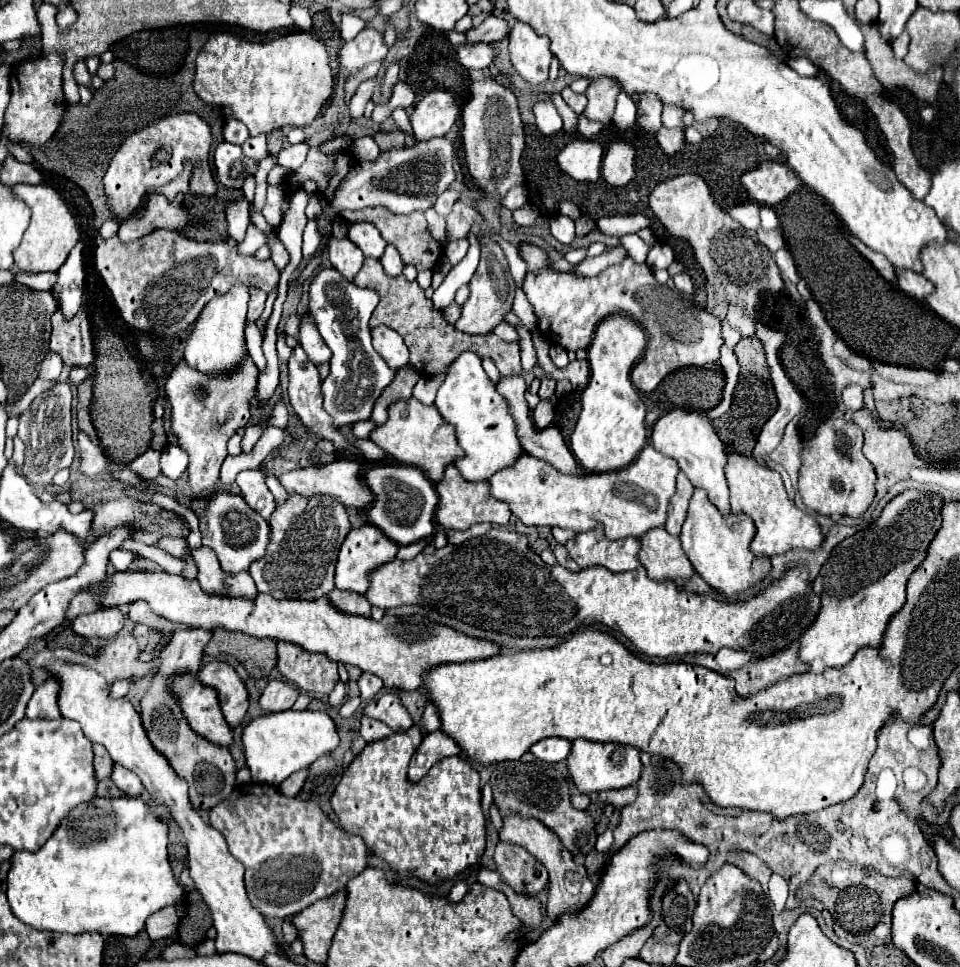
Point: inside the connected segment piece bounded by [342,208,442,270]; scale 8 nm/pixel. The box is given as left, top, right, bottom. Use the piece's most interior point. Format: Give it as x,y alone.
408,234

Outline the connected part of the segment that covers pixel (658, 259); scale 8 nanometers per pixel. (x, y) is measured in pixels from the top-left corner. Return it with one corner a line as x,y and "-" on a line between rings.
656,244
656,246
648,252
648,260
646,260
646,264
650,266
652,272
662,270
662,268
668,268
672,262
674,262
674,252
672,252
672,248
666,246
666,244

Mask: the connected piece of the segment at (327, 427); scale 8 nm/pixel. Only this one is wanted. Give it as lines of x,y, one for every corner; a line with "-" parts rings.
296,346
292,352
292,358
288,362
290,370
290,386
288,396
294,412
300,416
306,428
312,428
312,432
320,438
332,440
334,448
340,452
346,444
346,436
338,432
330,424
330,416
322,408
322,394
320,394
320,376
314,364
306,358
302,346

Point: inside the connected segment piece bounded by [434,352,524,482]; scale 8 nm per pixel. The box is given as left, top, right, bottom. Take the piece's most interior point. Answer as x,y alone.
467,399

